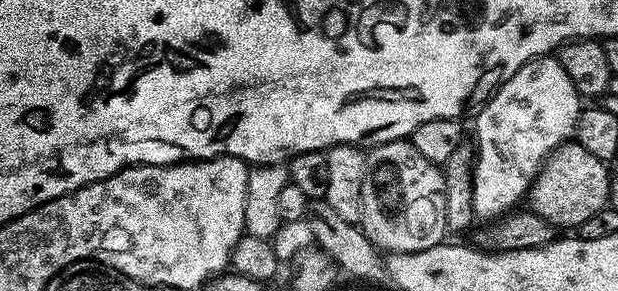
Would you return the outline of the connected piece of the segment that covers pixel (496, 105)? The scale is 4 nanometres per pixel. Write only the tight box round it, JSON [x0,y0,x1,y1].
[471,55,583,222]

